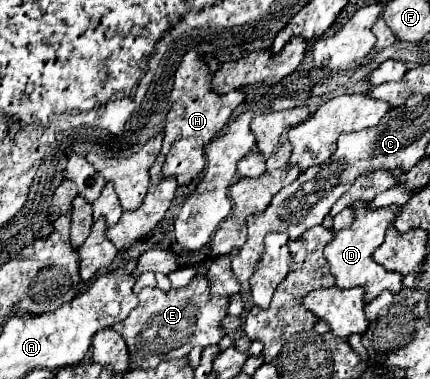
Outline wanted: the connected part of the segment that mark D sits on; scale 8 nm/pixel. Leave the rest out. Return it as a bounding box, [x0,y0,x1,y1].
[326,205,402,301]

